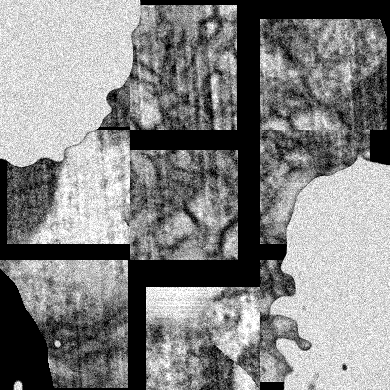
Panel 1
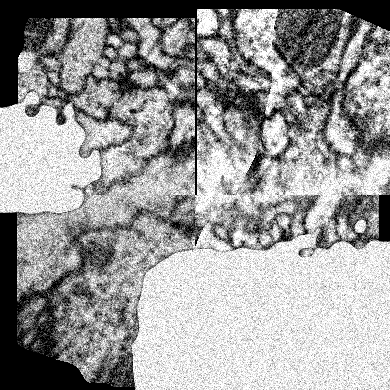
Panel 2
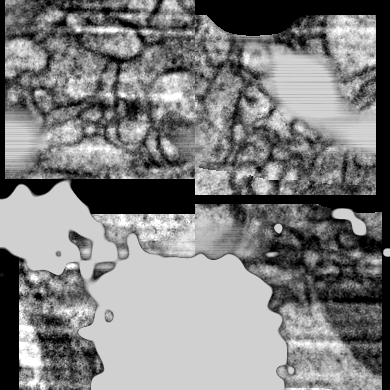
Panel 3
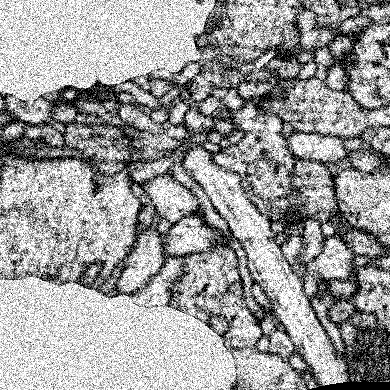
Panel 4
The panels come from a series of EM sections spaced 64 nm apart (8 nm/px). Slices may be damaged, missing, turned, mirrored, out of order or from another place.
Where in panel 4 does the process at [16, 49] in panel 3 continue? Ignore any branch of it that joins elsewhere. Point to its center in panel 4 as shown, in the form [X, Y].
[335, 262]

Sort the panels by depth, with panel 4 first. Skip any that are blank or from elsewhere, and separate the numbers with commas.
4, 2, 1, 3

